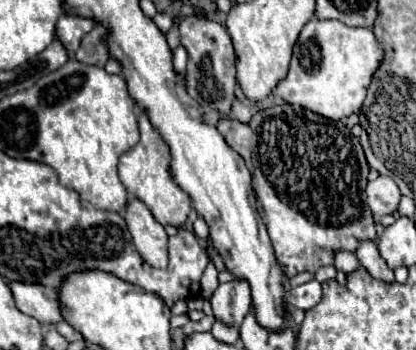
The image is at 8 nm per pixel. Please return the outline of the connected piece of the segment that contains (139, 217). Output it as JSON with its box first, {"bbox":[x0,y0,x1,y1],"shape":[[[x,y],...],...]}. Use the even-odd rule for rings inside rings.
{"bbox":[125,197,167,267],"shape":[[[135,197],[129,199],[125,209],[125,221],[139,255],[153,267],[167,267],[167,233],[163,225],[151,215],[147,205],[141,205]]]}

